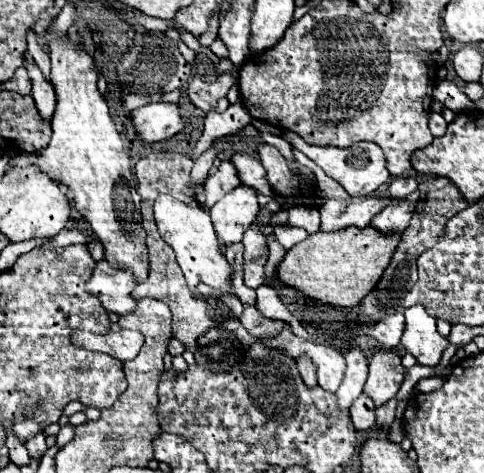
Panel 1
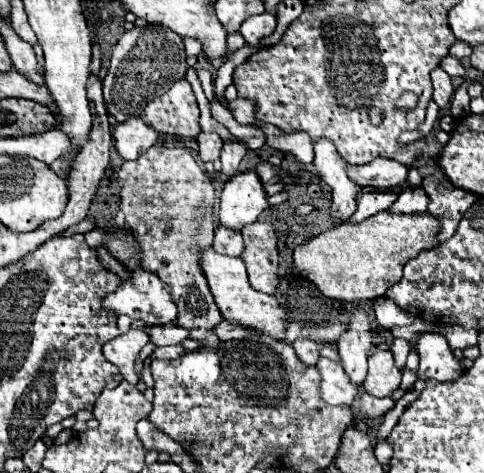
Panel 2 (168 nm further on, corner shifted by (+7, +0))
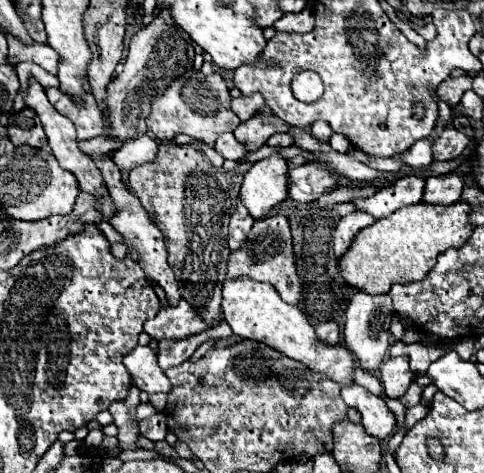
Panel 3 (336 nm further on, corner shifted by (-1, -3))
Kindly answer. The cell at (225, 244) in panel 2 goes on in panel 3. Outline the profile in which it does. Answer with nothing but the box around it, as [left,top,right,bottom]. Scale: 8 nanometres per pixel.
[230,197,254,249]

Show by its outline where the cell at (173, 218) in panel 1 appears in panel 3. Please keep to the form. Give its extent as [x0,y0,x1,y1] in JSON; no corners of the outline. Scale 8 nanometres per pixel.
[222,279,356,385]

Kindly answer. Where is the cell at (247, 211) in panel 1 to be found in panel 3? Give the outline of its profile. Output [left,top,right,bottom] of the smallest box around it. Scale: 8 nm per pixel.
[240,155,288,219]

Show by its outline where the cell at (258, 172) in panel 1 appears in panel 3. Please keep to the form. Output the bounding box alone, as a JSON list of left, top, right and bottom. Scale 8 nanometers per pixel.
[290,163,338,203]

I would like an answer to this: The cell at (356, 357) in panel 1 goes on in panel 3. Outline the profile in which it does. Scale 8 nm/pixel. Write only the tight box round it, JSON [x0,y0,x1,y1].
[344,291,394,371]

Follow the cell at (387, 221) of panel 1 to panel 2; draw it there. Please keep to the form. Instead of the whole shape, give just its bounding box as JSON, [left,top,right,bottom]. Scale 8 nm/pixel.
[388,188,428,214]

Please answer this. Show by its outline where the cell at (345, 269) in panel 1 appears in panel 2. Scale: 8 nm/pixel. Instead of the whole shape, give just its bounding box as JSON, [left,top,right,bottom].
[294,212,436,302]

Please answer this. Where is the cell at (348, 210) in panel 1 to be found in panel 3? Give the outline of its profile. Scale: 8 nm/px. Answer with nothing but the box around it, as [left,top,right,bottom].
[354,177,426,219]

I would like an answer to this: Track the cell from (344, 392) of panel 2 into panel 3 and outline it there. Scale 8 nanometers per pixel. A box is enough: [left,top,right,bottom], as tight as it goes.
[342,385,396,441]

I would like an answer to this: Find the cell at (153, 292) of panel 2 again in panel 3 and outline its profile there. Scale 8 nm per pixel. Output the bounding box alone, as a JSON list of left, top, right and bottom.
[144,301,214,341]

